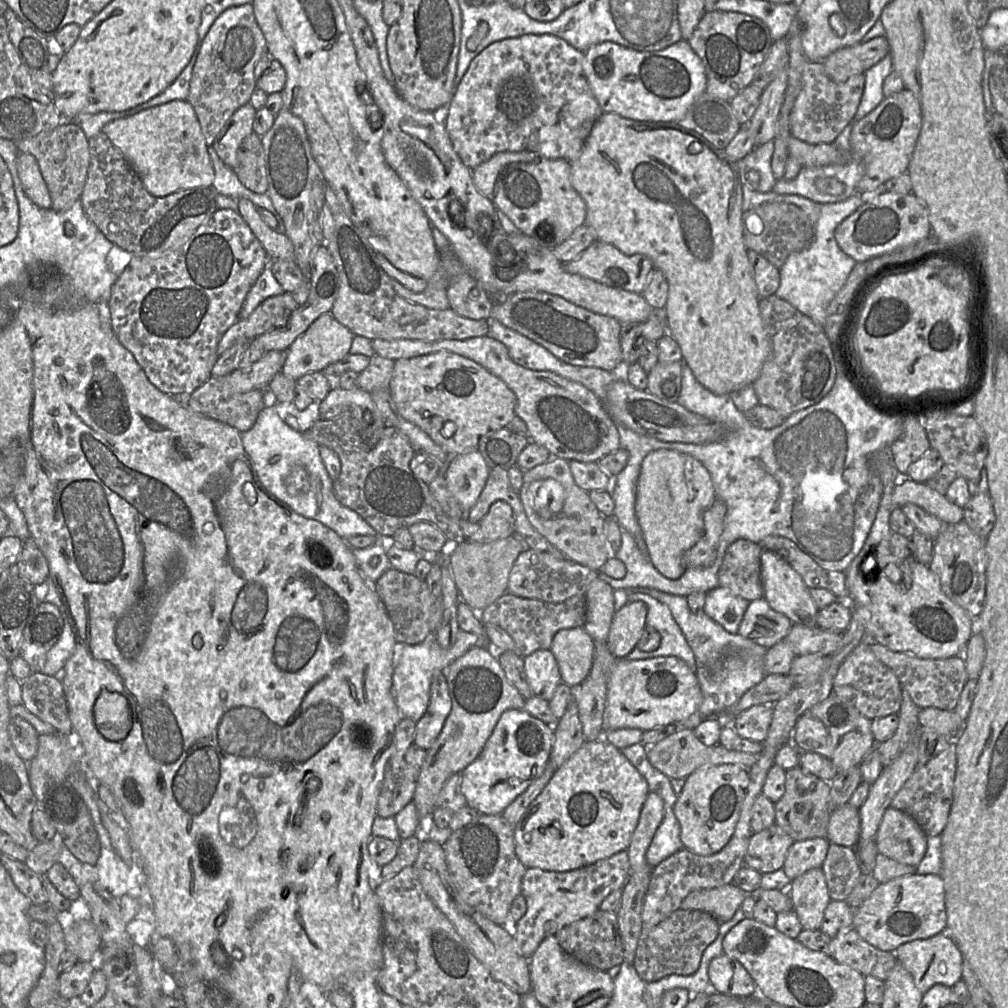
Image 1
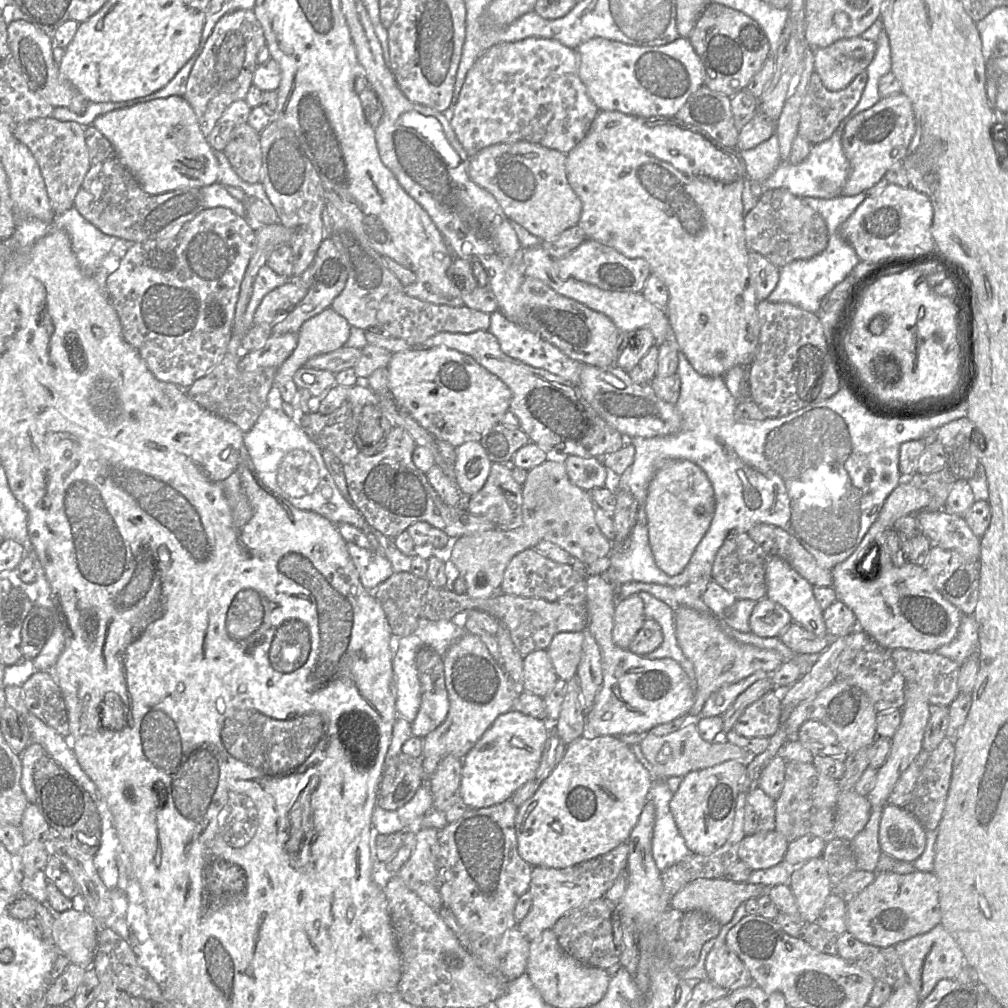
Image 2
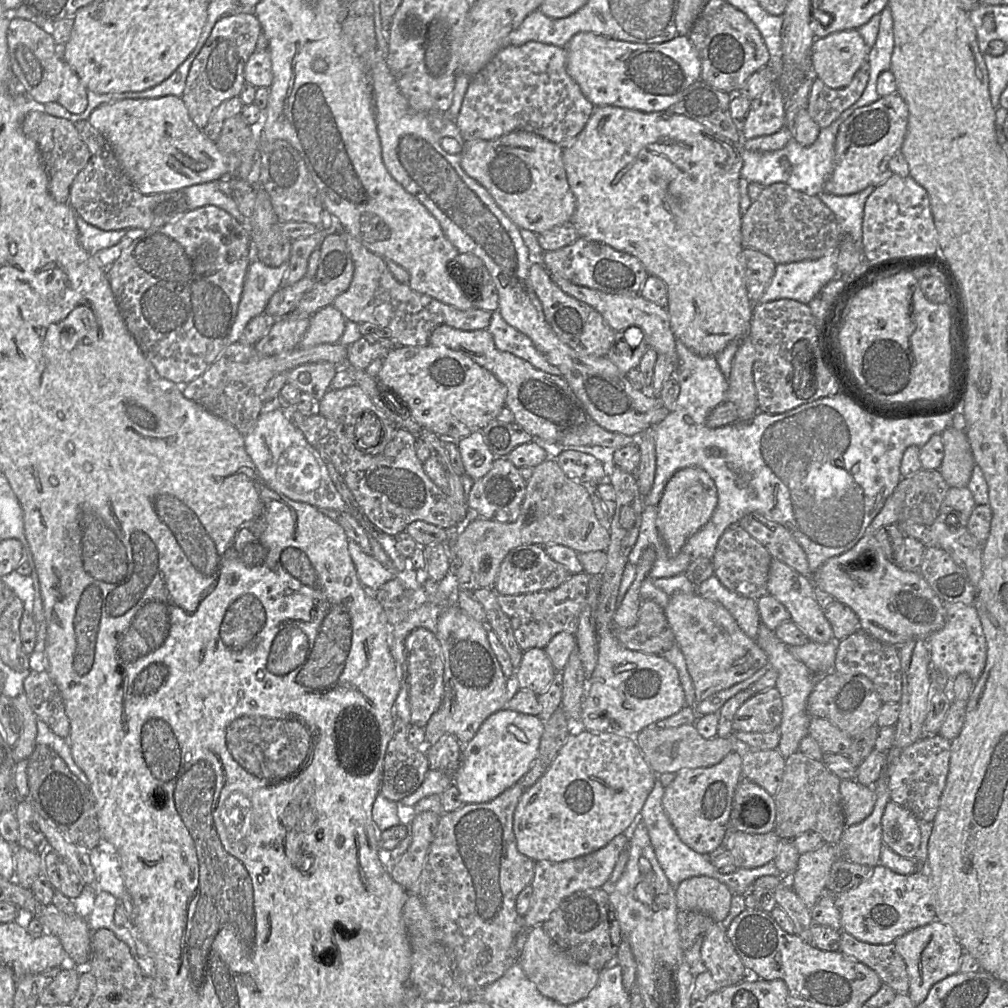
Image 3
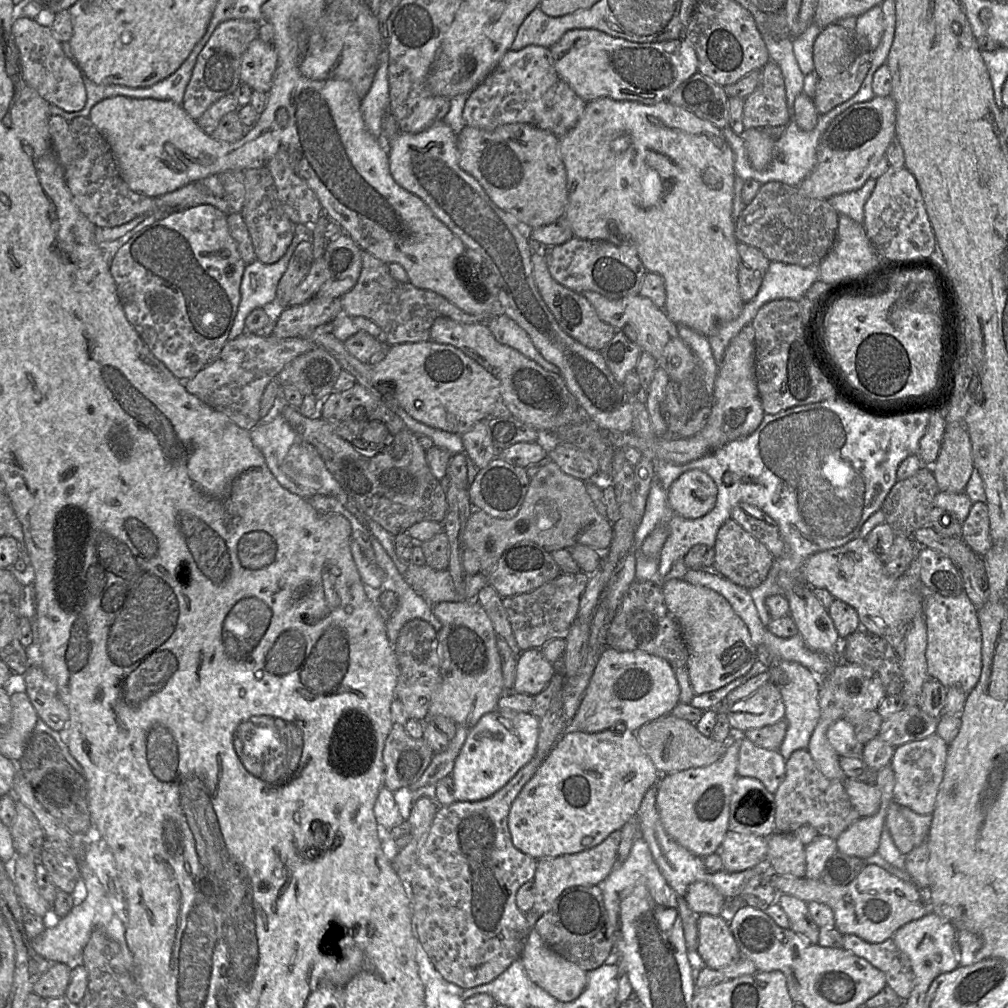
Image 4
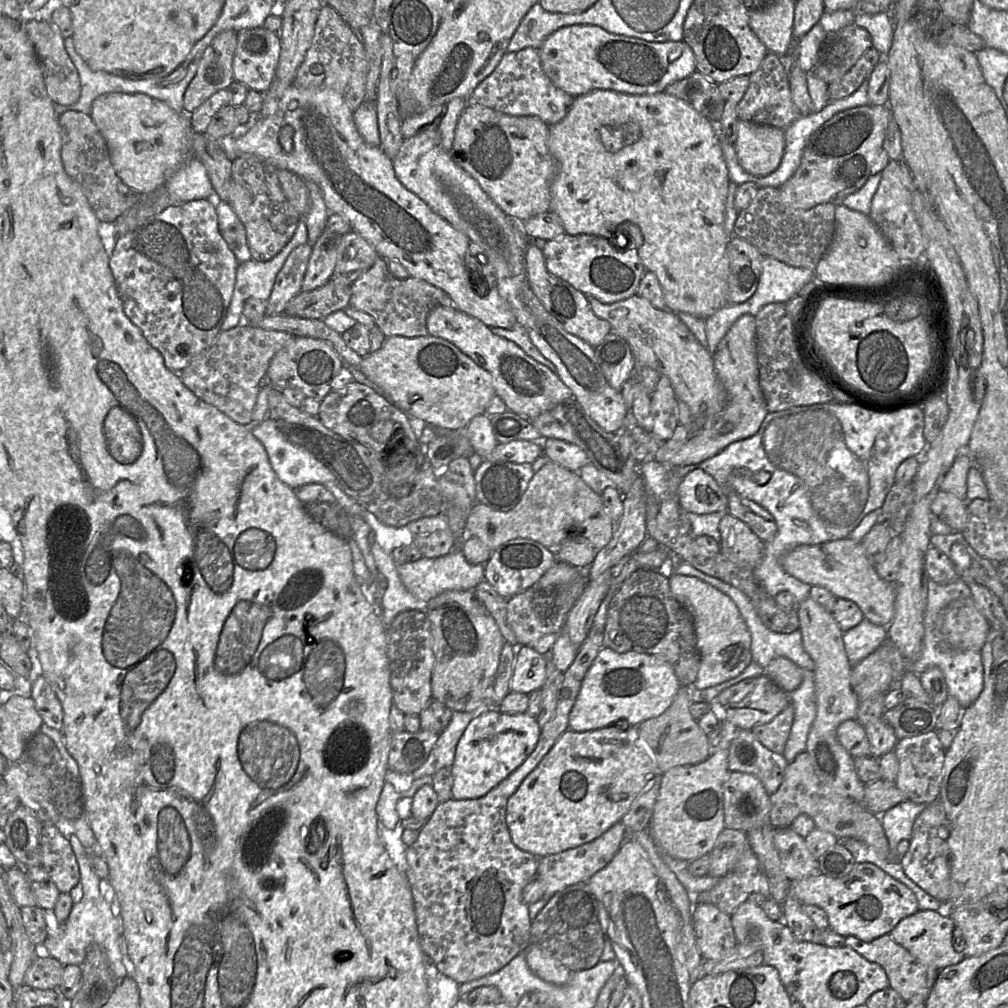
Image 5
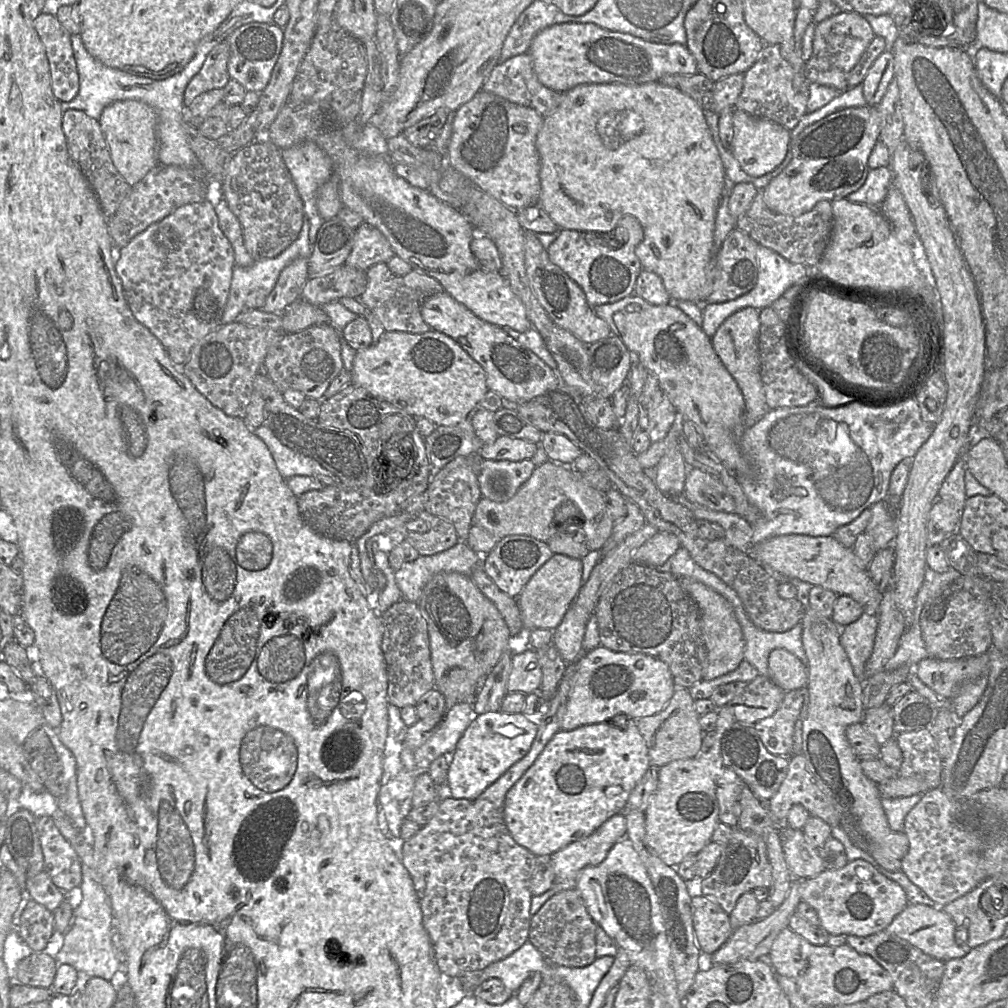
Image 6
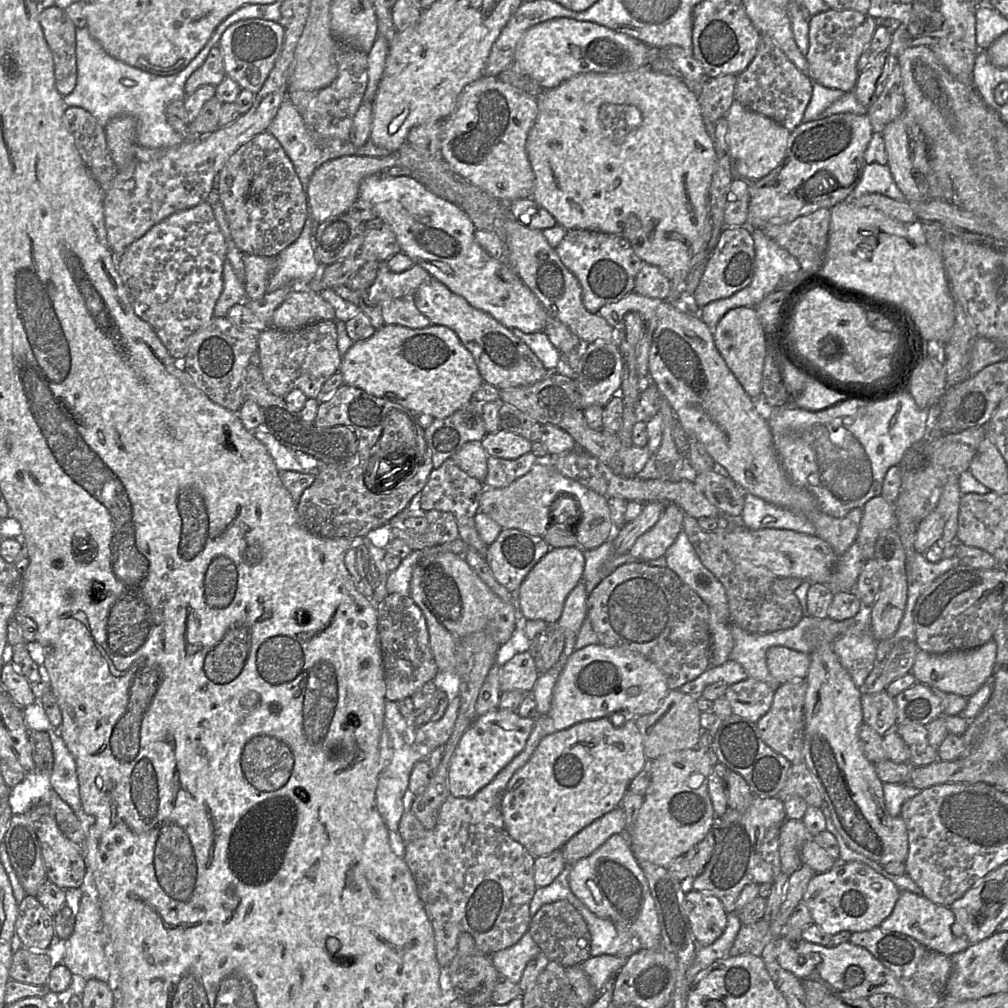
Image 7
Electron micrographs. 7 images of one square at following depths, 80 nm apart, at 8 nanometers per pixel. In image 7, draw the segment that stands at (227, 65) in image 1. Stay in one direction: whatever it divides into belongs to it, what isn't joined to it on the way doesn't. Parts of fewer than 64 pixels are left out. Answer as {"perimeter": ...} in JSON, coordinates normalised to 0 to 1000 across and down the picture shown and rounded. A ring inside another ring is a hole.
{"perimeter":[[[215,44],[209,49],[202,63],[185,80],[184,93],[189,94],[201,84],[216,85],[224,76],[220,52]]]}

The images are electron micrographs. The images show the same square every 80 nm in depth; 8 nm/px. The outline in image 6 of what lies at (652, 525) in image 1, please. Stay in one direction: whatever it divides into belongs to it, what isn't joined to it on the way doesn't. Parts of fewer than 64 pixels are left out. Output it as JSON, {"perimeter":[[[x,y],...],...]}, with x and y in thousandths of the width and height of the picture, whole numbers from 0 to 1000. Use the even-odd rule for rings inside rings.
{"perimeter":[[[688,464],[680,474],[679,492],[704,506],[729,508],[729,498],[718,481],[708,472]]]}

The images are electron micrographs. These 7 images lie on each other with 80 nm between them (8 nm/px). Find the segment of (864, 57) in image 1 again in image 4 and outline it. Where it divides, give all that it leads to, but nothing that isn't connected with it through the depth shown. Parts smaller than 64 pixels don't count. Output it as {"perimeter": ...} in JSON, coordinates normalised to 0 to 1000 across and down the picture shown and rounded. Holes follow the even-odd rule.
{"perimeter":[[[832,24],[822,25],[808,41],[808,71],[813,78],[827,78],[841,69],[851,55],[847,31]]]}

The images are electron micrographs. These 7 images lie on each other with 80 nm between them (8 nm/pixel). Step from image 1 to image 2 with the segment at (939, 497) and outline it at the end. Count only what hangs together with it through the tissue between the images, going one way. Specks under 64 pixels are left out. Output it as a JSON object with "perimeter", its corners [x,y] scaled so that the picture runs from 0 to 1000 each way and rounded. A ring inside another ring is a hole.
{"perimeter":[[[903,479],[892,480],[878,497],[869,517],[884,524],[892,514],[918,506],[924,498],[923,490]]]}

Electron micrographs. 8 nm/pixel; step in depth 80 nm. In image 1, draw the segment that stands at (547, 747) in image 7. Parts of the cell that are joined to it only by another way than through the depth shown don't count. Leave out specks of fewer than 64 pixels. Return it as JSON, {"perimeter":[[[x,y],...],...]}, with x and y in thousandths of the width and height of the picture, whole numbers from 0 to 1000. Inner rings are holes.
{"perimeter":[[[595,732],[581,736],[547,771],[539,785],[526,798],[510,820],[511,846],[523,861],[563,865],[622,843],[644,788],[639,771],[616,744]]]}

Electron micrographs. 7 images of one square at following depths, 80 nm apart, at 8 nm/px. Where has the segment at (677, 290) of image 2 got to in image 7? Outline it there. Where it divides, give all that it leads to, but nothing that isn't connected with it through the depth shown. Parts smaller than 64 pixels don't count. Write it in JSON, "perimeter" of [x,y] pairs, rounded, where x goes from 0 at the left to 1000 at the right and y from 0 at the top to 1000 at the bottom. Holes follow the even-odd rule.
{"perimeter":[[[638,65],[630,70],[614,73],[591,71],[574,73],[551,87],[539,88],[532,100],[534,114],[522,140],[522,150],[531,174],[528,197],[542,207],[552,217],[553,222],[562,228],[580,228],[620,235],[629,251],[639,261],[653,265],[670,287],[677,287],[686,268],[688,242],[701,220],[703,187],[710,163],[707,140],[700,129],[691,94],[679,78]]]}

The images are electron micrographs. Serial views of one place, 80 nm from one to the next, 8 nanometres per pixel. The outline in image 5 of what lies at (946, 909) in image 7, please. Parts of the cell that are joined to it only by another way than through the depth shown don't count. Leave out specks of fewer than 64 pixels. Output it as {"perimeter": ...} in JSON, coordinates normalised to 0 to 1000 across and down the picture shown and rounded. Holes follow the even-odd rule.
{"perimeter":[[[911,903],[893,913],[882,927],[888,935],[899,940],[906,948],[933,963],[939,958],[952,955],[957,950],[956,944],[948,943],[945,938],[947,920],[946,914],[938,906]]]}

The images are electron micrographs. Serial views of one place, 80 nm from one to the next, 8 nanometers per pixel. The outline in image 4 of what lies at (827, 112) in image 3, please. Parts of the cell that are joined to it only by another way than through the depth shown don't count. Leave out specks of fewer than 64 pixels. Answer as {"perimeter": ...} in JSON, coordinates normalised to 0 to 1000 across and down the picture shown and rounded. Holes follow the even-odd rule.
{"perimeter":[[[865,52],[852,53],[841,69],[827,78],[813,78],[806,98],[813,114],[845,97],[856,83],[865,62]]]}

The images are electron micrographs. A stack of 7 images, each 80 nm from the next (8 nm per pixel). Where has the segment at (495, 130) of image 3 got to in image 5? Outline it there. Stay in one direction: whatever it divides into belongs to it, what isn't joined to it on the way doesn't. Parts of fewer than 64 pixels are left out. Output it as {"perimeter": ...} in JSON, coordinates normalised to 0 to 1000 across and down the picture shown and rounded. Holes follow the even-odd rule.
{"perimeter":[[[527,47],[512,52],[502,51],[489,71],[476,81],[462,97],[463,104],[475,103],[507,115],[531,115],[545,125],[554,122],[561,116],[568,100],[568,95],[553,87],[542,75],[538,68],[535,50]]]}

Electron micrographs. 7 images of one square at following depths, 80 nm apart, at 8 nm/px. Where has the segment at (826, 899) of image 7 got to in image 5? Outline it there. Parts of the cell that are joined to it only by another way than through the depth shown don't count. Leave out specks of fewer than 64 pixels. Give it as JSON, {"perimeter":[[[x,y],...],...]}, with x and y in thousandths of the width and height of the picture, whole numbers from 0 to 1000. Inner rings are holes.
{"perimeter":[[[862,855],[849,856],[845,864],[835,871],[808,866],[785,874],[784,887],[796,897],[809,898],[817,903],[822,921],[828,926],[837,930],[848,929],[858,935],[882,927],[893,913],[912,903],[904,882]]]}

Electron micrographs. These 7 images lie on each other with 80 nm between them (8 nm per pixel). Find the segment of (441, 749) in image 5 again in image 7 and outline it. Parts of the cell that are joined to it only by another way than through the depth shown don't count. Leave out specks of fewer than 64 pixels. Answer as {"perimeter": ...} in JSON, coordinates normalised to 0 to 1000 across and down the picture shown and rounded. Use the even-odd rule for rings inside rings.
{"perimeter":[[[452,691],[444,697],[439,710],[430,716],[412,723],[412,739],[422,740],[427,744],[440,739],[446,732],[456,701],[456,692]]]}

